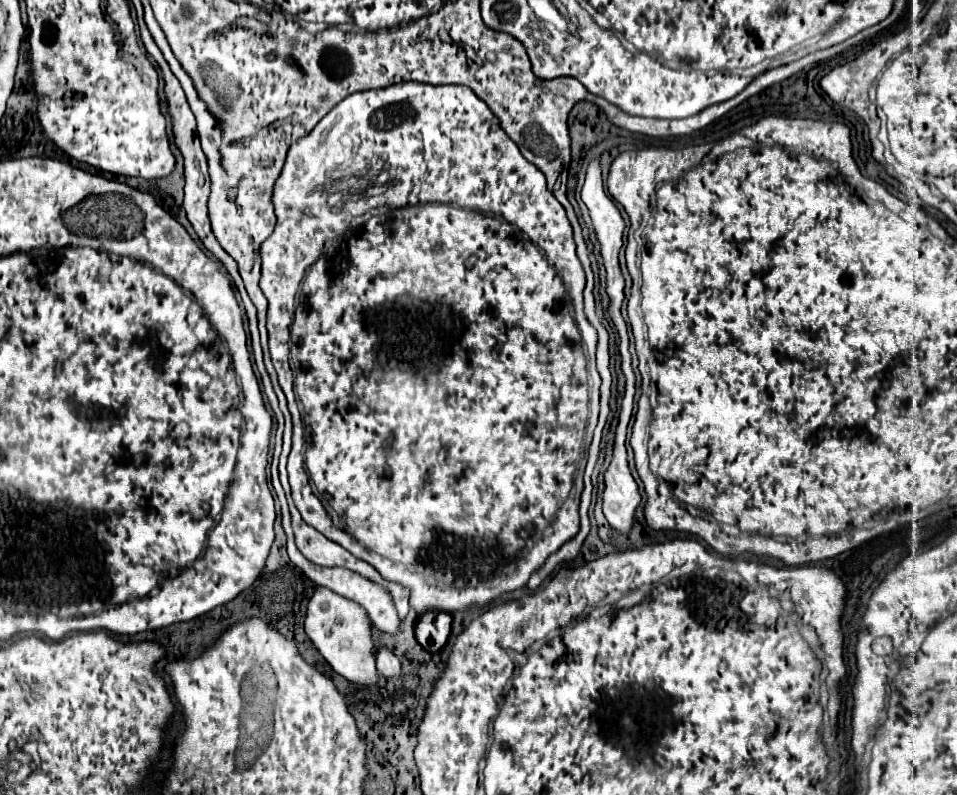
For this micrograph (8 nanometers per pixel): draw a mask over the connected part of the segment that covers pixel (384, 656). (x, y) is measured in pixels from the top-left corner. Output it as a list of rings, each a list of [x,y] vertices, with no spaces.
[[[378,648],[376,652],[376,668],[386,680],[398,680],[402,676],[402,664],[388,648]]]

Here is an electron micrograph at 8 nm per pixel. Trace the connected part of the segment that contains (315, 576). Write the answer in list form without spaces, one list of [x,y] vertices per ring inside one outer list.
[[[288,510],[282,512],[282,518],[284,518],[284,520],[282,520],[282,528],[284,528],[286,534],[288,534],[288,556],[290,556],[290,560],[292,560],[316,586],[326,586],[326,588],[330,588],[332,592],[336,592],[336,594],[340,594],[340,596],[344,596],[344,598],[348,598],[348,600],[358,602],[360,606],[364,606],[364,608],[368,610],[368,616],[370,616],[372,624],[376,626],[376,630],[380,630],[380,632],[384,632],[384,634],[390,634],[390,636],[400,634],[400,618],[398,618],[398,614],[396,614],[396,608],[394,608],[394,604],[392,604],[392,598],[390,598],[386,592],[382,592],[384,588],[372,584],[370,580],[362,578],[360,574],[354,574],[354,572],[346,570],[346,568],[322,568],[322,566],[312,564],[310,560],[306,560],[306,558],[298,552],[298,548],[296,548],[296,544],[294,544],[294,536],[290,534],[292,530],[290,530],[290,514],[288,514]]]

